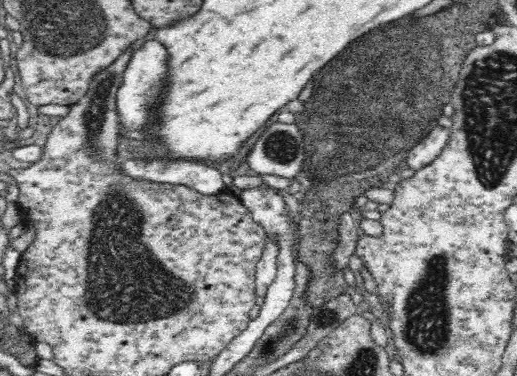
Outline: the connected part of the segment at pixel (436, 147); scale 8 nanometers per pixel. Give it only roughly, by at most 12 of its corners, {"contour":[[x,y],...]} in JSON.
{"contour":[[436,126],[409,151],[410,169],[428,167],[446,147],[450,130]]}

